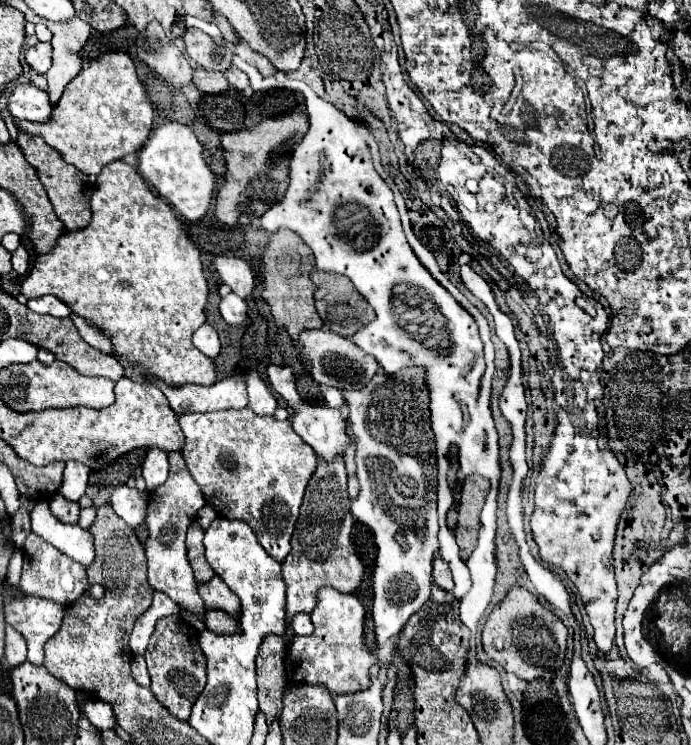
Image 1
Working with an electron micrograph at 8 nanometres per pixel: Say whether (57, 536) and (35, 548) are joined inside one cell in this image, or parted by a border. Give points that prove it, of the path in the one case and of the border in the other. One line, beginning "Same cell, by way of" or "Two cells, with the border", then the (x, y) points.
Two cells, with the border (31, 533), (39, 536), (42, 540), (57, 548), (59, 552), (63, 552), (72, 560), (78, 561), (86, 567)

